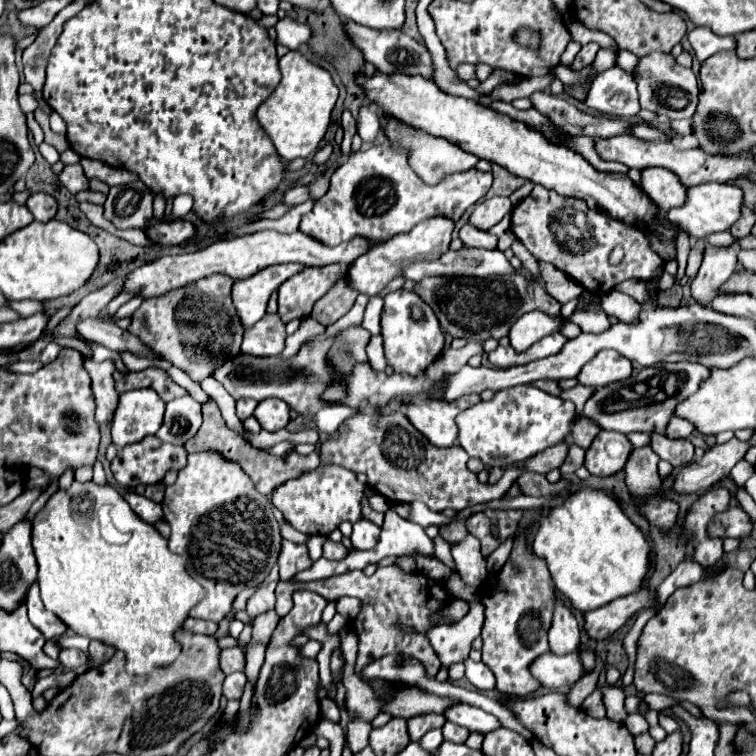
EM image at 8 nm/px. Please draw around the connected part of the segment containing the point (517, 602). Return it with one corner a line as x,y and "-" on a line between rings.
526,535
514,541
510,559
498,573
498,581
506,585
506,591
484,597
486,621
482,627
482,663
494,673
500,695
524,699
542,685
532,677
530,665
536,657
550,651
546,635
556,599
554,583
546,571
546,563
526,549

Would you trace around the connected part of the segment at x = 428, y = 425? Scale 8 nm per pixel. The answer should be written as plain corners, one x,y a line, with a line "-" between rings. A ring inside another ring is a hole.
466,395
452,403
442,401
428,401
422,405
408,405
404,415
424,437
436,447
450,447
456,443
456,415
480,401
478,395

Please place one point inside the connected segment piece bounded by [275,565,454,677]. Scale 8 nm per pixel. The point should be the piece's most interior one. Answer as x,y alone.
390,598

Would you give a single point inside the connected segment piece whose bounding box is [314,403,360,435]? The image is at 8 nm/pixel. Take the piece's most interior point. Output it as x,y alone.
328,419

